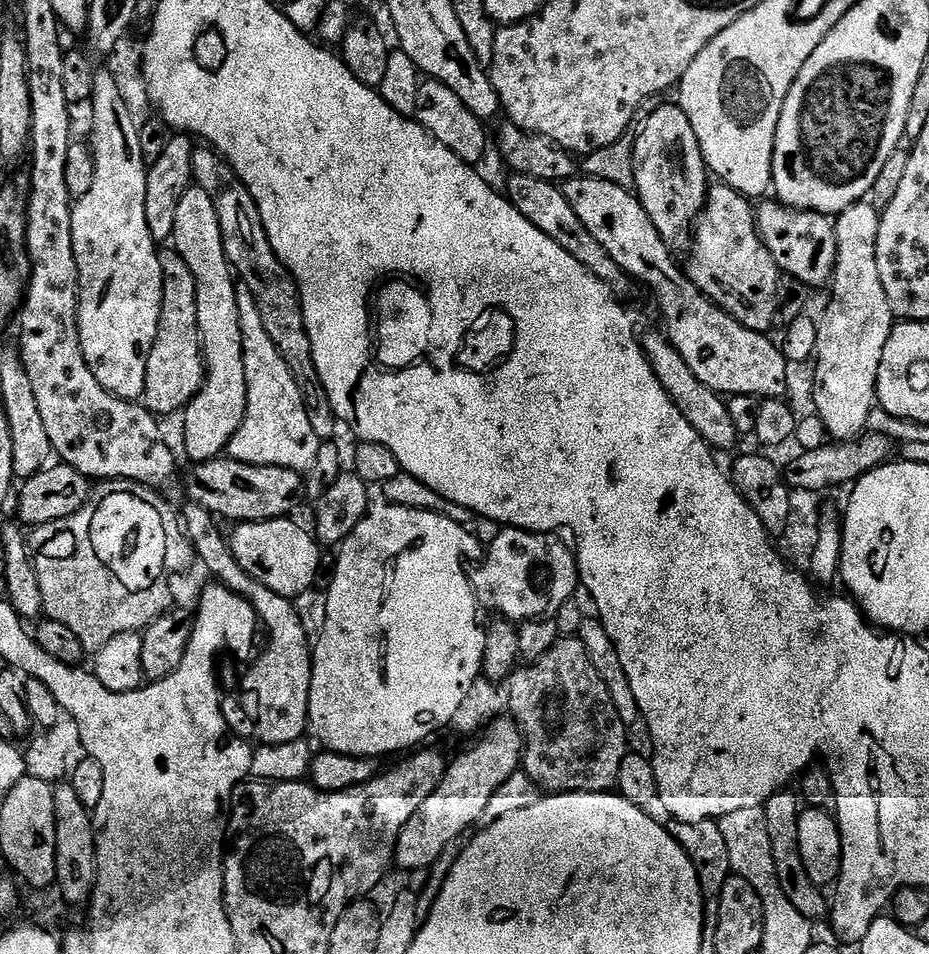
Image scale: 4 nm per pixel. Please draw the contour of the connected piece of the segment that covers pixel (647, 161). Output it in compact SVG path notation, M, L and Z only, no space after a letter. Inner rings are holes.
M665 102L654 114L643 117L644 125L640 133L634 136L632 146L632 165L634 166L634 178L636 183L634 191L640 197L646 214L650 214L650 222L662 234L662 238L673 253L680 254L680 251L687 249L694 239L693 221L699 217L704 210L704 201L708 199L710 187L710 173L704 162L704 155L698 146L698 134L694 134L694 126L690 126L690 118L680 108L679 103Z

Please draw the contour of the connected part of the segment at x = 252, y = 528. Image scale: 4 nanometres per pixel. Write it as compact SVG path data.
M292 518L237 523L230 532L230 547L238 566L262 586L289 598L312 588L320 572L320 544Z

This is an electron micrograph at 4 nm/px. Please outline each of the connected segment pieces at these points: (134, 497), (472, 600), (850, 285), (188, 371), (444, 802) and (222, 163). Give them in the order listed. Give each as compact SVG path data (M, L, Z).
M106 480L93 487L92 494L82 506L82 510L78 510L73 516L67 516L58 522L39 525L33 531L36 533L30 536L30 548L34 553L36 577L44 599L44 612L51 619L70 626L70 630L74 630L74 634L78 634L78 642L82 642L85 653L100 652L102 646L106 646L106 642L110 642L110 638L118 638L118 634L140 632L173 607L172 580L179 572L185 571L189 567L188 563L193 563L194 548L182 527L182 520L177 509L175 512L160 496L163 495L157 489L148 487L147 484L135 484L132 480Z
M385 503L383 507L373 507L368 515L362 518L362 522L358 522L358 526L354 526L354 530L343 537L344 545L340 548L336 573L332 576L328 601L324 604L324 625L320 628L320 637L315 637L312 654L314 679L310 682L308 707L311 731L316 731L316 736L324 743L325 749L348 756L381 758L380 756L388 756L391 752L404 754L423 745L427 736L432 736L439 728L448 728L452 724L454 714L465 701L466 694L470 694L471 686L482 676L484 667L485 629L482 624L480 628L480 620L476 617L478 601L476 593L472 590L469 569L464 569L464 559L479 550L479 542L468 533L469 529L465 525L437 512L407 508L401 504Z
M861 202L859 204L851 204L844 212L839 213L835 217L836 225L836 241L838 242L838 254L836 255L836 269L830 281L830 289L832 288L832 301L828 304L828 309L824 312L824 321L819 321L816 329L816 350L814 353L814 365L816 364L816 384L820 388L816 388L812 392L812 400L816 403L814 408L815 415L822 418L822 422L826 426L829 437L833 441L852 440L855 436L860 435L868 427L868 419L873 408L877 407L876 383L878 382L878 366L882 358L882 350L886 346L886 342L890 338L894 327L894 317L892 315L892 307L886 298L886 290L882 286L882 278L878 274L878 262L876 255L878 254L878 230L880 229L881 213L875 204L871 202Z
M168 246L160 252L164 285L162 286L162 314L158 322L158 338L154 338L154 346L150 350L150 358L146 366L146 386L142 403L149 412L163 418L172 413L183 413L184 409L200 392L206 379L204 366L204 347L200 345L200 327L198 326L198 294L194 274L190 274L190 266L177 254L175 247Z
M496 718L483 729L484 737L477 742L473 748L468 748L455 761L449 763L442 782L438 782L438 790L418 806L414 818L406 822L402 834L396 843L396 854L394 857L395 867L398 869L405 868L408 872L427 870L432 867L433 862L450 846L450 842L461 839L471 824L480 824L484 818L486 806L490 806L490 798L502 787L505 782L514 775L515 772L521 771L522 761L524 759L524 735L520 733L520 725L511 718Z
M208 146L193 147L192 178L216 201L228 263L232 265L239 283L254 298L266 334L270 334L274 346L278 346L282 358L286 358L286 366L290 366L290 370L299 380L300 393L308 405L308 417L310 426L314 426L314 434L321 442L331 441L336 436L334 434L338 427L336 411L328 401L326 390L318 378L318 370L314 366L314 354L302 314L300 292L296 289L296 281L284 268L284 263L274 254L270 238L266 238L266 230L262 226L262 218L250 190L246 190L246 186L224 157Z

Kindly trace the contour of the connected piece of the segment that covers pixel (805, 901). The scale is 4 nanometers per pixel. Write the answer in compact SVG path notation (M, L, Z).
M781 790L762 805L766 814L766 826L770 830L770 850L774 854L774 870L782 886L782 894L790 898L790 904L808 920L819 922L830 912L829 897L824 897L825 889L810 878L806 872L806 862L802 862L802 846L798 836L798 822L802 811L802 800L795 791Z

